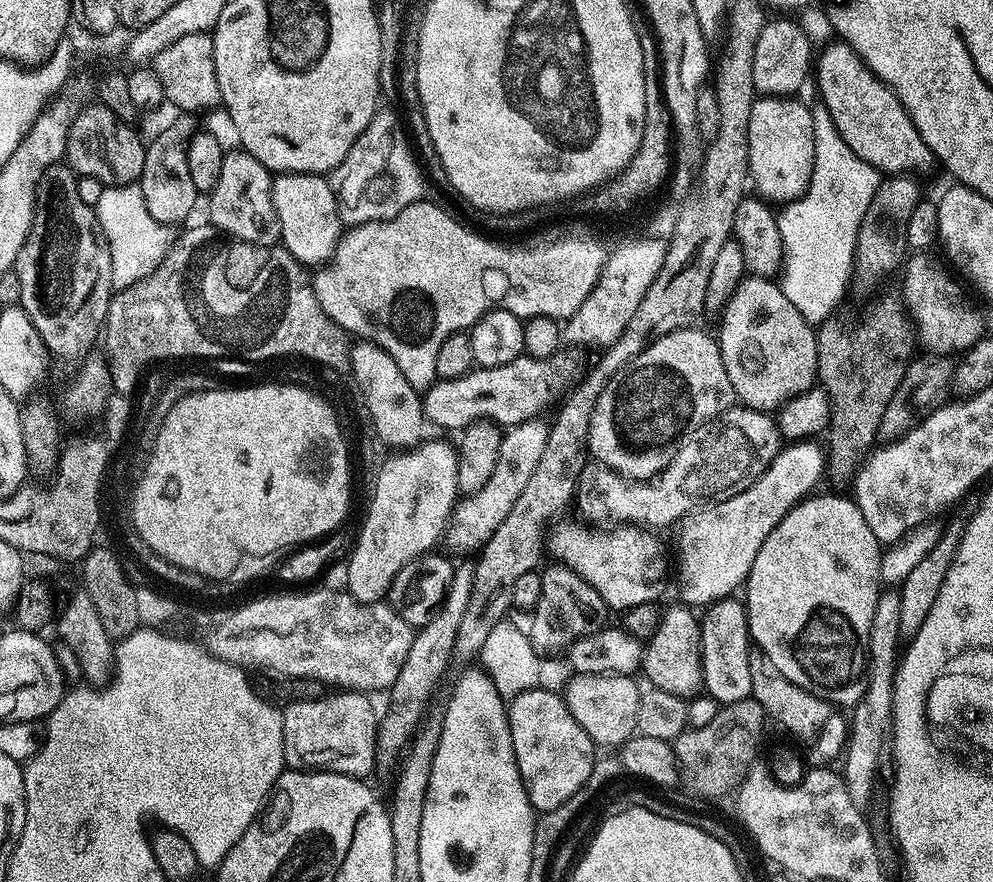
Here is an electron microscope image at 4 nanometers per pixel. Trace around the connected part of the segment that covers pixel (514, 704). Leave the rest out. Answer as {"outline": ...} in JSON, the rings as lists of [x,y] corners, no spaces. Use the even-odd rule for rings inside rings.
{"outline":[[[544,686],[526,690],[511,697],[508,709],[510,738],[514,742],[514,758],[518,762],[518,774],[524,783],[526,794],[537,813],[549,812],[562,806],[566,798],[578,794],[590,778],[598,759],[597,745],[574,722],[567,699],[556,692],[547,692]]]}

